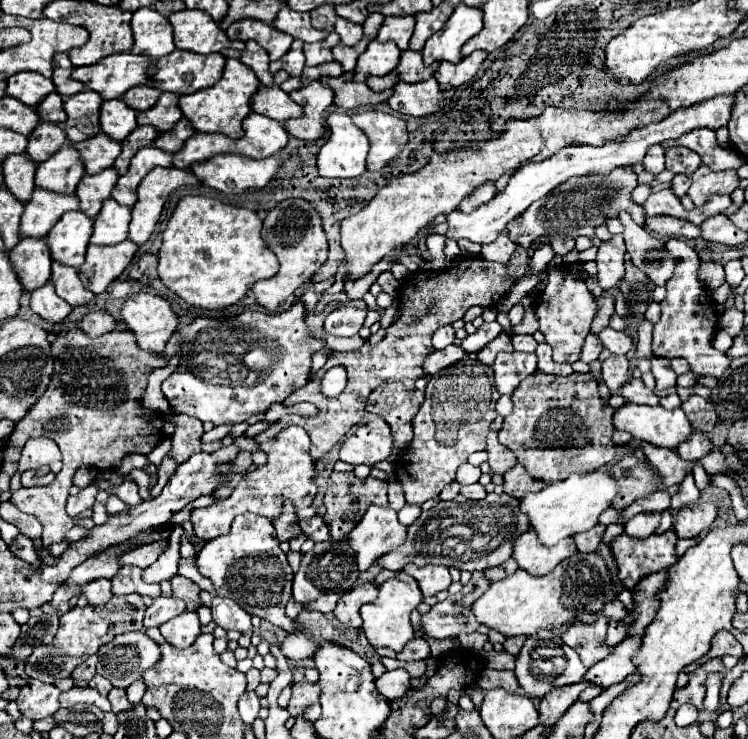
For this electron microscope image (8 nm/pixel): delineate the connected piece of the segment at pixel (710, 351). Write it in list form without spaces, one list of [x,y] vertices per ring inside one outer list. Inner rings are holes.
[[[670,239],[666,243],[666,251],[672,257],[676,257],[676,269],[674,269],[674,277],[666,283],[668,295],[662,301],[662,317],[654,325],[652,351],[656,357],[666,357],[666,359],[684,357],[696,375],[720,377],[728,369],[730,359],[712,347],[714,325],[718,319],[716,319],[714,305],[710,303],[704,285],[696,277],[698,255],[690,245],[686,245],[680,239]]]

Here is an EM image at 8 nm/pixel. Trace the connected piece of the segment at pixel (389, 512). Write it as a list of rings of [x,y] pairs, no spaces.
[[[370,505],[362,517],[362,521],[358,523],[358,527],[352,529],[348,543],[352,543],[352,549],[356,551],[356,563],[360,571],[366,571],[378,557],[394,551],[396,547],[400,547],[406,539],[406,527],[398,521],[398,513],[390,507],[376,507]]]

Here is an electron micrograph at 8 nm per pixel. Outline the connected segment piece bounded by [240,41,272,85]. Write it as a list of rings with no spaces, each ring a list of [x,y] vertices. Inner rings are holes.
[[[254,41],[246,43],[246,49],[240,51],[240,61],[254,71],[262,85],[272,85],[272,73],[268,71],[268,53]]]

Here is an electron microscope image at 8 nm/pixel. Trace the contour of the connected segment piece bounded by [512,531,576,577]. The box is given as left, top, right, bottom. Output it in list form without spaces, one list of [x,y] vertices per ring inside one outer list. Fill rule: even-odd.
[[[526,531],[514,541],[512,557],[516,559],[520,569],[540,577],[548,575],[560,561],[568,559],[574,551],[576,545],[572,539],[562,539],[554,547],[540,547],[540,543],[536,543],[536,535],[532,535],[532,531]]]

